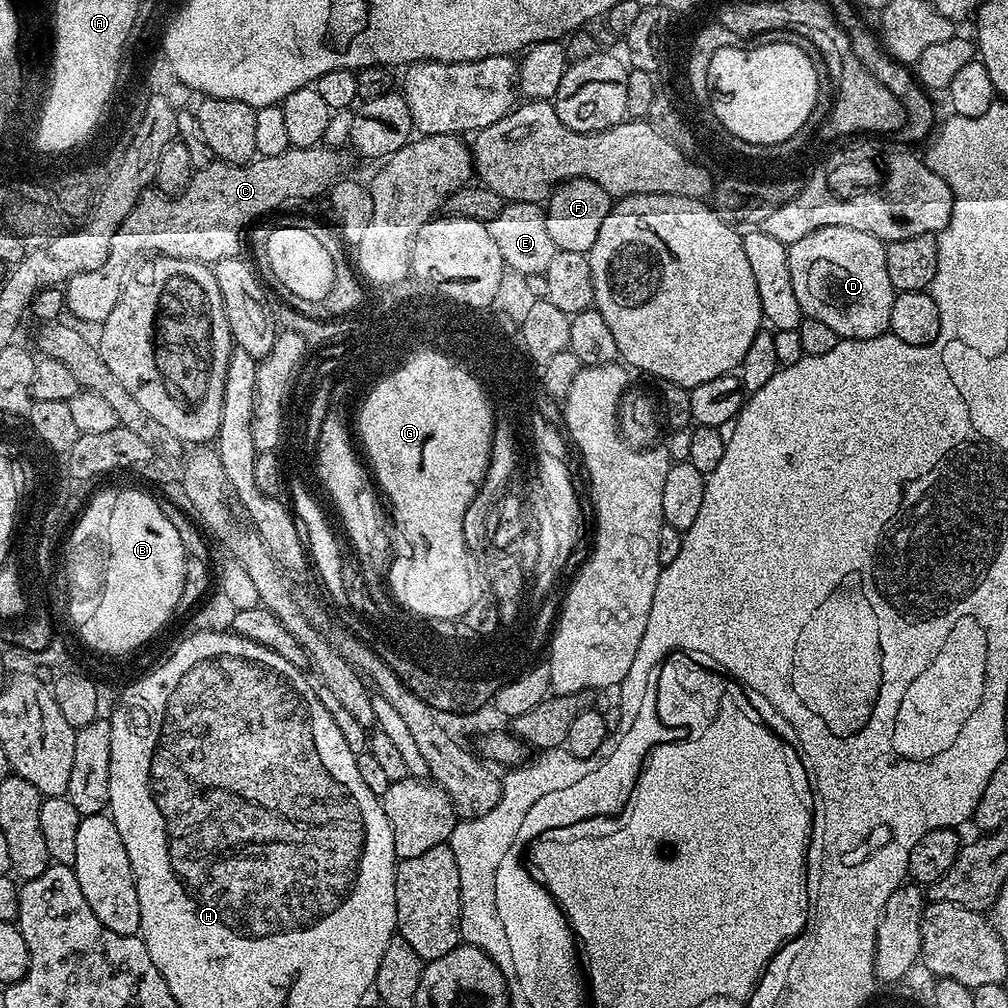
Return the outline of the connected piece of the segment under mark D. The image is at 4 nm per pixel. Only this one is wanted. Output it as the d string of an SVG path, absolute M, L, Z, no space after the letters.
M826 226L788 245L788 257L794 298L798 298L798 306L805 316L818 318L818 322L830 326L830 330L834 330L841 340L865 340L883 336L889 331L890 310L897 291L886 271L885 241L874 238L874 234L866 234L866 230L850 230L850 226Z

